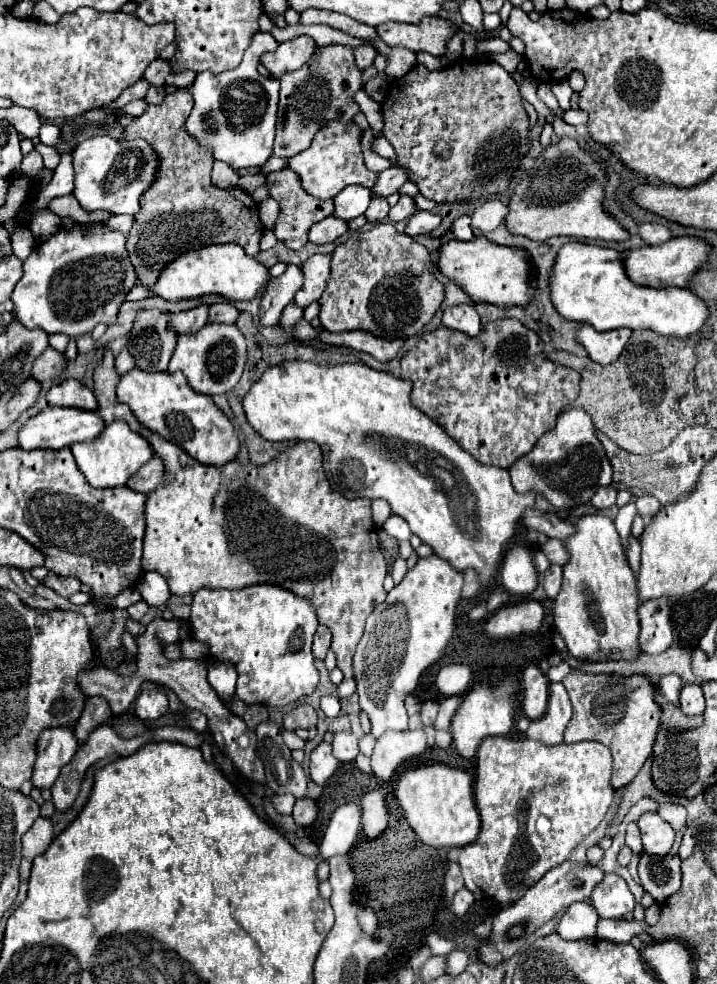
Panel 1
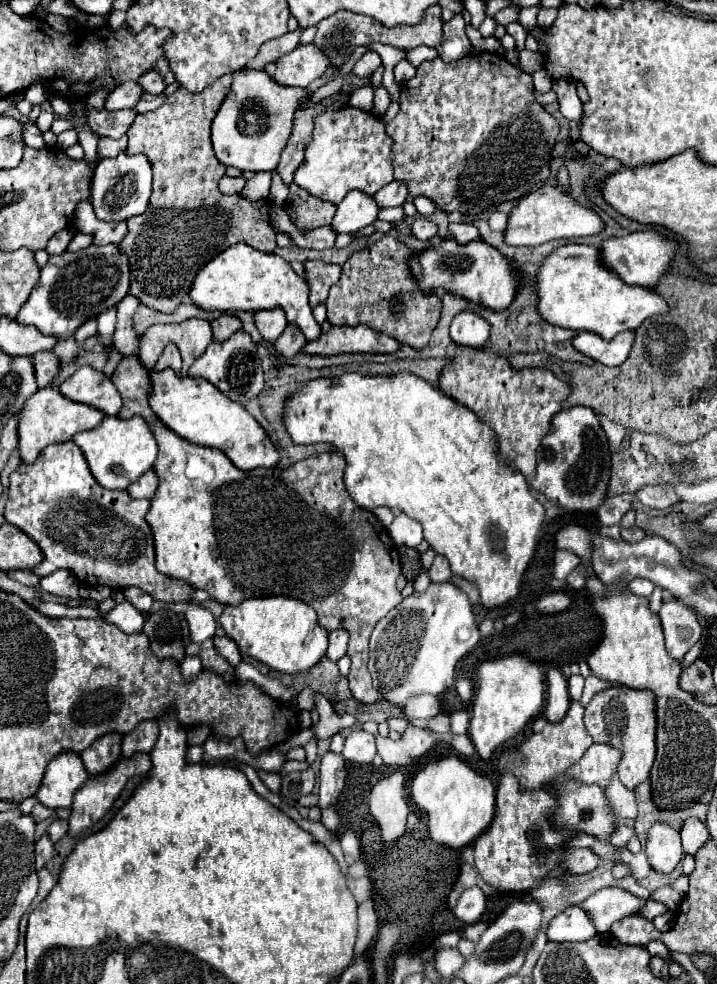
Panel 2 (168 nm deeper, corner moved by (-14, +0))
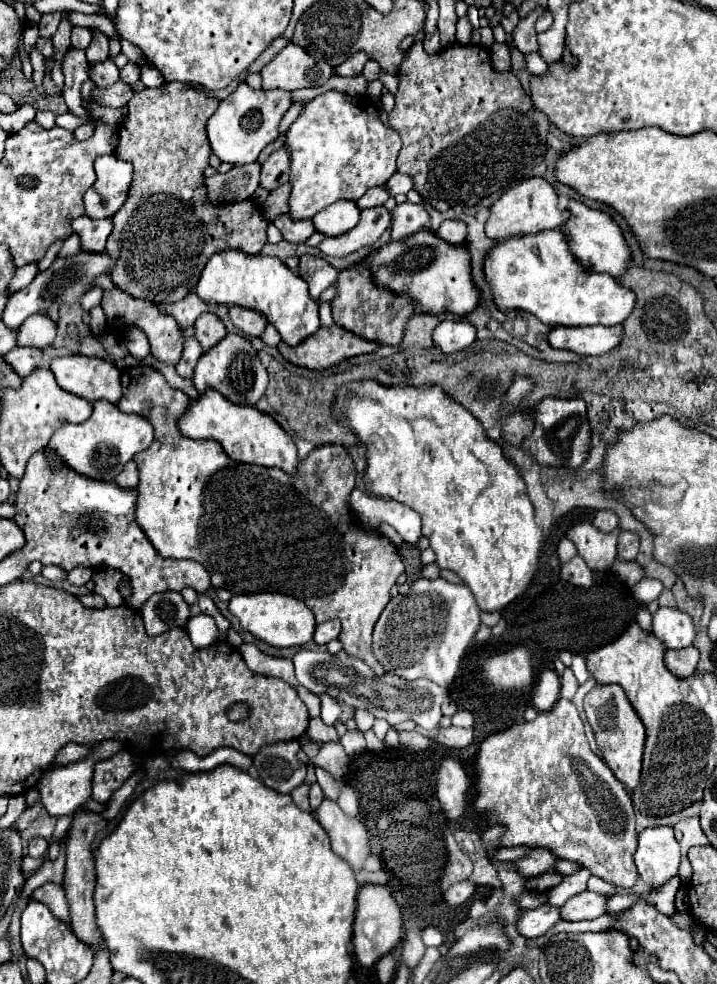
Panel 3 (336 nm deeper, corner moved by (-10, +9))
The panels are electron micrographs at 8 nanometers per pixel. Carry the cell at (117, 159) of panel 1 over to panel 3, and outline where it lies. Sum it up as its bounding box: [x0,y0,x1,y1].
[84,155,132,219]

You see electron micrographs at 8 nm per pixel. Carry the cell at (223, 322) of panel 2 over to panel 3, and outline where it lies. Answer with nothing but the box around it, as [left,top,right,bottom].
[194,315,226,353]

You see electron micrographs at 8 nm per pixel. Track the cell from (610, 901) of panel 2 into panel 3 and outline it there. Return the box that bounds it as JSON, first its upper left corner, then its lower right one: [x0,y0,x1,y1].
[560,891,608,921]

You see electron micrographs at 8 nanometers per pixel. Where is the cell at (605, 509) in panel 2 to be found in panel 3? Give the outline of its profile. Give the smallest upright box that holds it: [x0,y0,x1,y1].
[592,511,618,533]

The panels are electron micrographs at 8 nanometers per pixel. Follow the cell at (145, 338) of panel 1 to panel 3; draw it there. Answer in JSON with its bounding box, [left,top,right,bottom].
[102,289,184,365]

